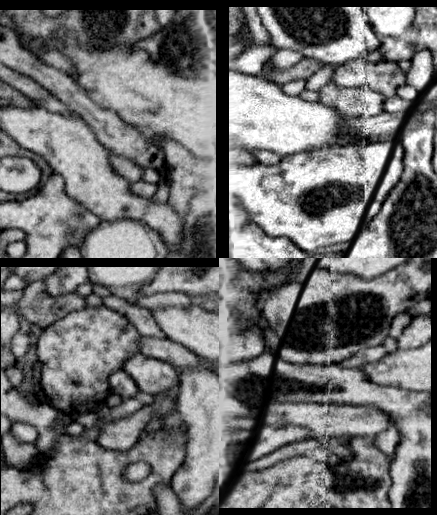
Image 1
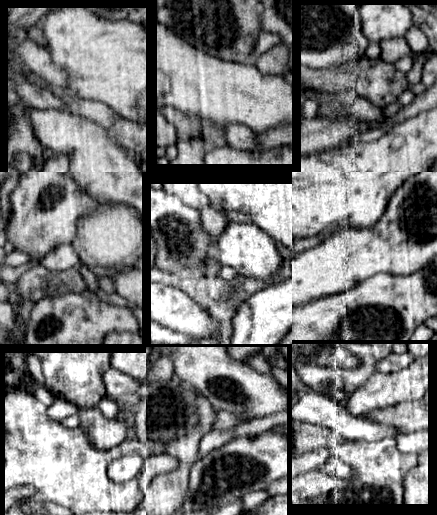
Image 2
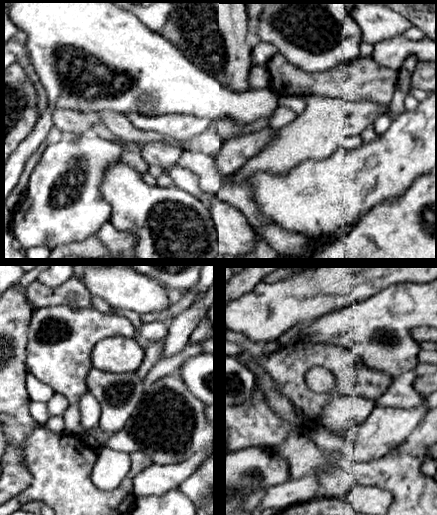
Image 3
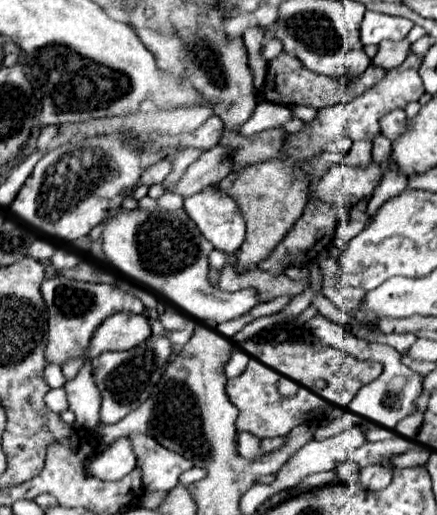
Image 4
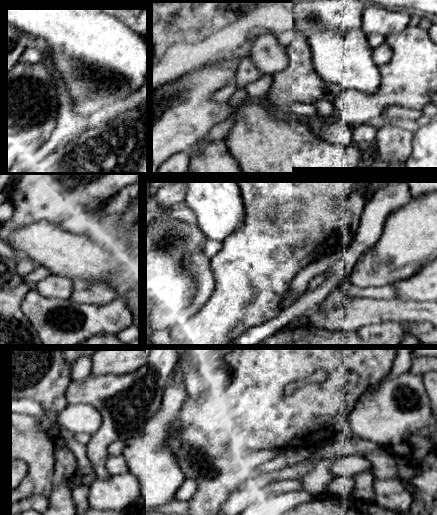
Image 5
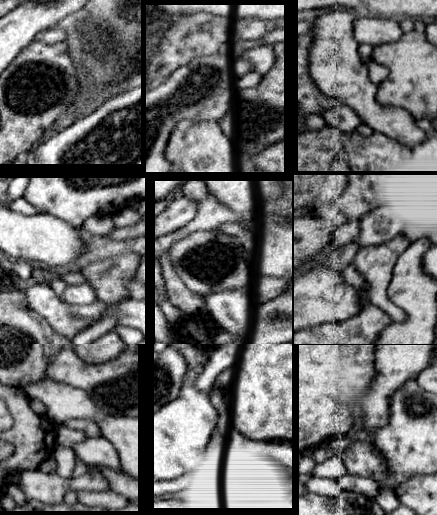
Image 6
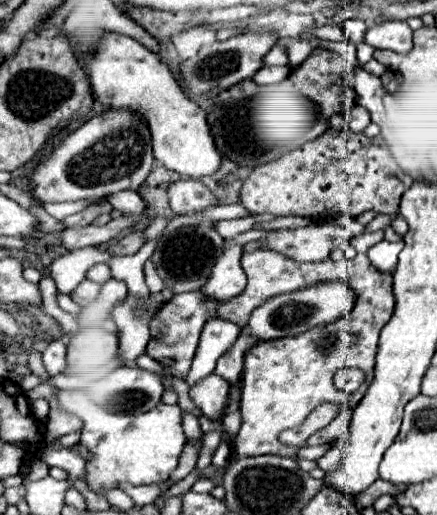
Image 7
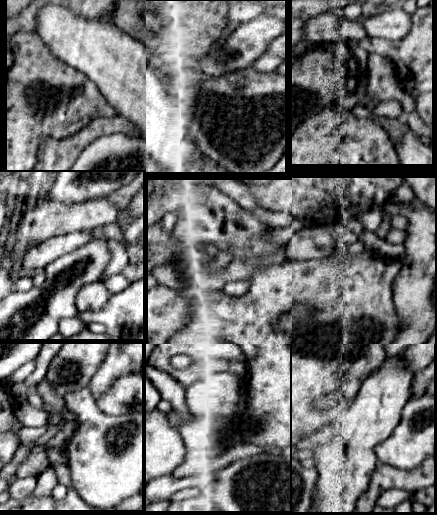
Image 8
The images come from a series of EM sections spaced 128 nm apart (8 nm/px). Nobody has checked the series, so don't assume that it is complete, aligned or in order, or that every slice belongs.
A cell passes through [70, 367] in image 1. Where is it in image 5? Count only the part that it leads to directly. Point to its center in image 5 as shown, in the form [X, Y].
[61, 324]

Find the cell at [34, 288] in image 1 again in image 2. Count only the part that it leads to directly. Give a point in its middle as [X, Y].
[37, 284]

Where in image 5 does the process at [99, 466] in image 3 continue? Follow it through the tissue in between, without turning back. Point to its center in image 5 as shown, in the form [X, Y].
[116, 492]

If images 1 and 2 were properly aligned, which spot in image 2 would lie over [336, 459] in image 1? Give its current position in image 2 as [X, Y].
[346, 469]

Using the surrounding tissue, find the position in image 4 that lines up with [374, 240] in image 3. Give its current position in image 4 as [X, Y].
[371, 244]

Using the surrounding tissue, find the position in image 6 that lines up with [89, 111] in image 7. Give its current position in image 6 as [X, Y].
[95, 104]

